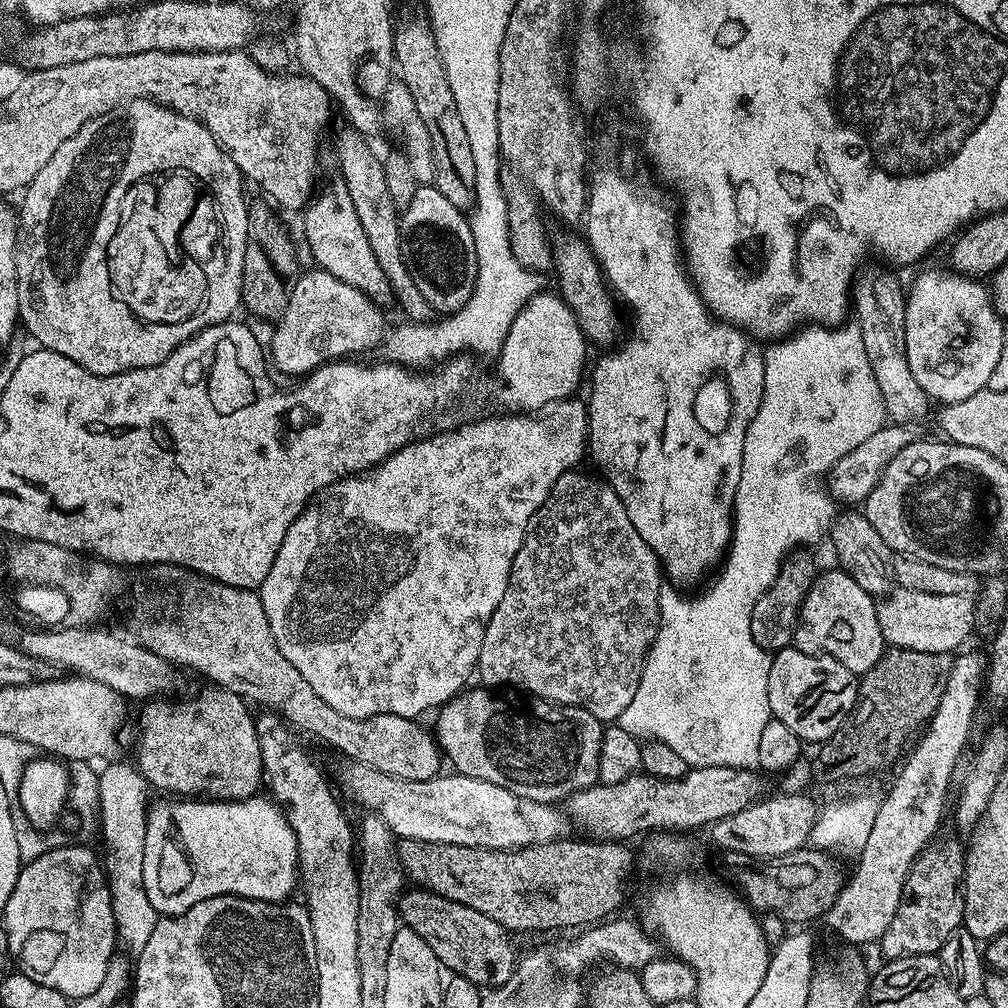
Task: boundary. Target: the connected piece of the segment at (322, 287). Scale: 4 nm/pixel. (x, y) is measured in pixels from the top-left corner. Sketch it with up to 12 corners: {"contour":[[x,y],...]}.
{"contour":[[323,270],[301,271],[272,332],[273,365],[362,352],[381,305]]}

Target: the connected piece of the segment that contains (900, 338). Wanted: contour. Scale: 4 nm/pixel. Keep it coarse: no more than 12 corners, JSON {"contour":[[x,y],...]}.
{"contour":[[859,269],[850,293],[884,411],[920,420],[928,395],[906,358],[906,288]]}

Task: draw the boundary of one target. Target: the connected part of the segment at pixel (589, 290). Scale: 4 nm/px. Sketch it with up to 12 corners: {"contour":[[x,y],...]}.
{"contour":[[587,239],[555,245],[558,295],[585,341],[621,339],[617,301]]}

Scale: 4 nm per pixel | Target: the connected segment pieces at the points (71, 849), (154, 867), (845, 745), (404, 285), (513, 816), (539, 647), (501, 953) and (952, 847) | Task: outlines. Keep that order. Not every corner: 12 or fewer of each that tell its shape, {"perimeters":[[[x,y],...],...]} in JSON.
{"perimeters":[[[49,847],[2,927],[15,967],[72,1002],[118,948],[101,857]],[[160,798],[143,881],[161,917],[298,888],[285,809]],[[889,647],[819,745],[820,784],[880,772],[935,717],[953,657]],[[357,128],[340,132],[340,172],[409,321],[435,308],[402,254],[401,213],[381,157]],[[482,778],[400,780],[341,786],[400,840],[511,852],[569,821]],[[599,475],[554,482],[482,638],[489,689],[619,721],[660,559]],[[427,890],[399,898],[403,927],[481,990],[513,979],[502,925]],[[932,842],[916,857],[885,961],[931,956],[964,923],[964,857]]]}

